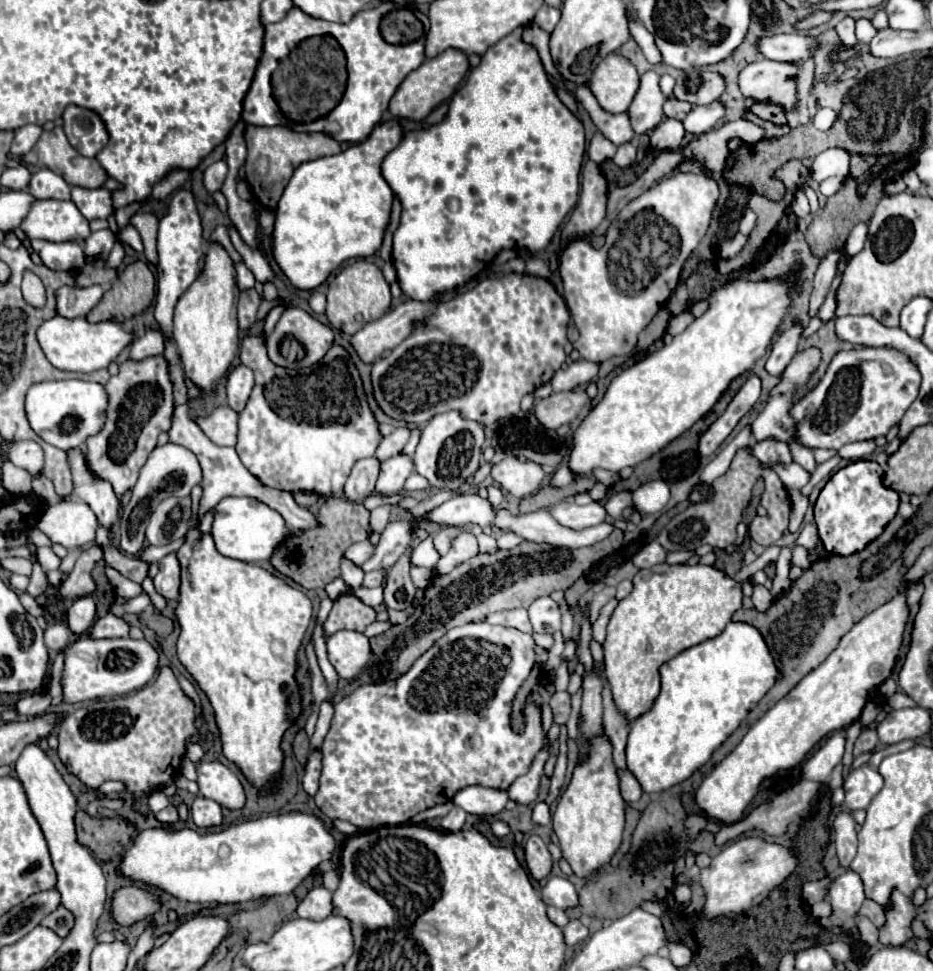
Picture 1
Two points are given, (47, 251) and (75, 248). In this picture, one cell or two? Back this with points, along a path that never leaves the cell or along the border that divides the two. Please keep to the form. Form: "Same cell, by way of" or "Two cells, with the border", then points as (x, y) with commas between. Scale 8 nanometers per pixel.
Same cell, by way of (61, 253)

